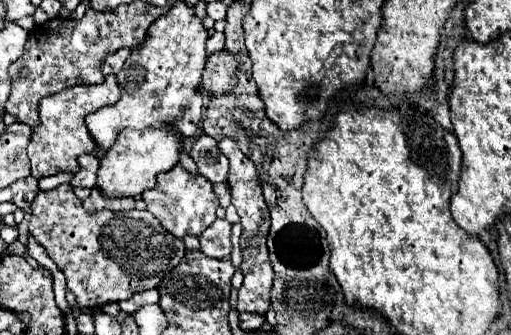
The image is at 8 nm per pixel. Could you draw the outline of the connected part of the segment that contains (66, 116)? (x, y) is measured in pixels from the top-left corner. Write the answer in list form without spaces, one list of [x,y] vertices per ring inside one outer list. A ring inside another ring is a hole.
[[[107,75],[101,85],[79,85],[63,89],[57,95],[47,95],[39,105],[39,127],[33,129],[31,143],[29,143],[29,159],[31,159],[31,175],[33,177],[47,177],[61,171],[79,171],[77,157],[83,153],[95,153],[97,143],[91,137],[85,117],[105,105],[113,105],[119,101],[121,91],[115,75]]]

